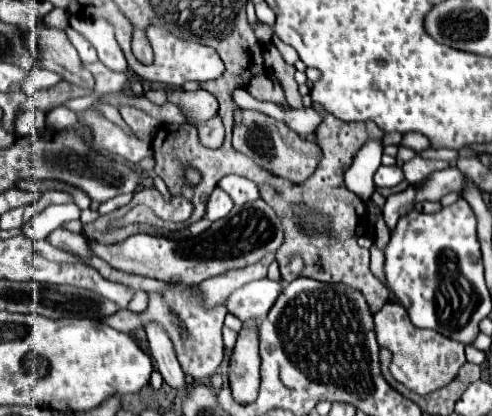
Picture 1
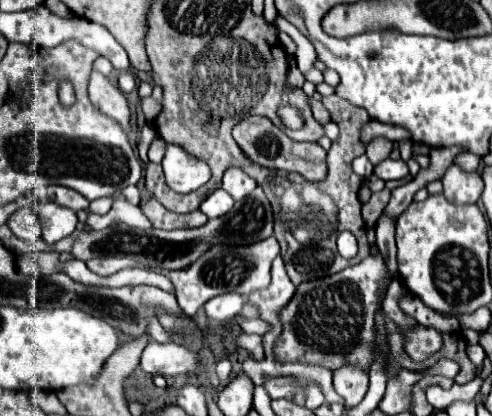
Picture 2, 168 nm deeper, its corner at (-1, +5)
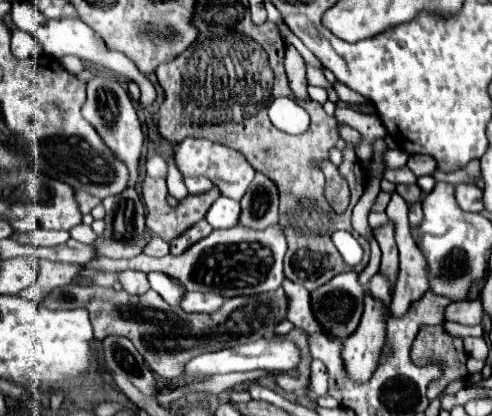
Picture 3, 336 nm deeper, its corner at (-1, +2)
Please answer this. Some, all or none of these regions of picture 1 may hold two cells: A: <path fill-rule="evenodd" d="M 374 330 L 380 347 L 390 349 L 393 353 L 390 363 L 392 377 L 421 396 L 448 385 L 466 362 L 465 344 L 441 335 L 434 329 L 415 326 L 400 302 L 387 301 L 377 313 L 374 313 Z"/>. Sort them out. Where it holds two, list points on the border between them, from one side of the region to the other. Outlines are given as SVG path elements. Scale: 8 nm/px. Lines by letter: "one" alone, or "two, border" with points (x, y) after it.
A: one

